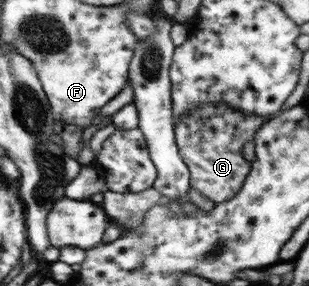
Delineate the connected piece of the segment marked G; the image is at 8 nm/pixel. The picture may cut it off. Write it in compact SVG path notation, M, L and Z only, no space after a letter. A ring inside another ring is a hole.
M204 103L186 117L173 117L175 140L180 157L188 166L191 187L216 203L234 198L251 166L242 155L242 148L246 142L254 141L258 128L272 115L246 115L222 103Z

